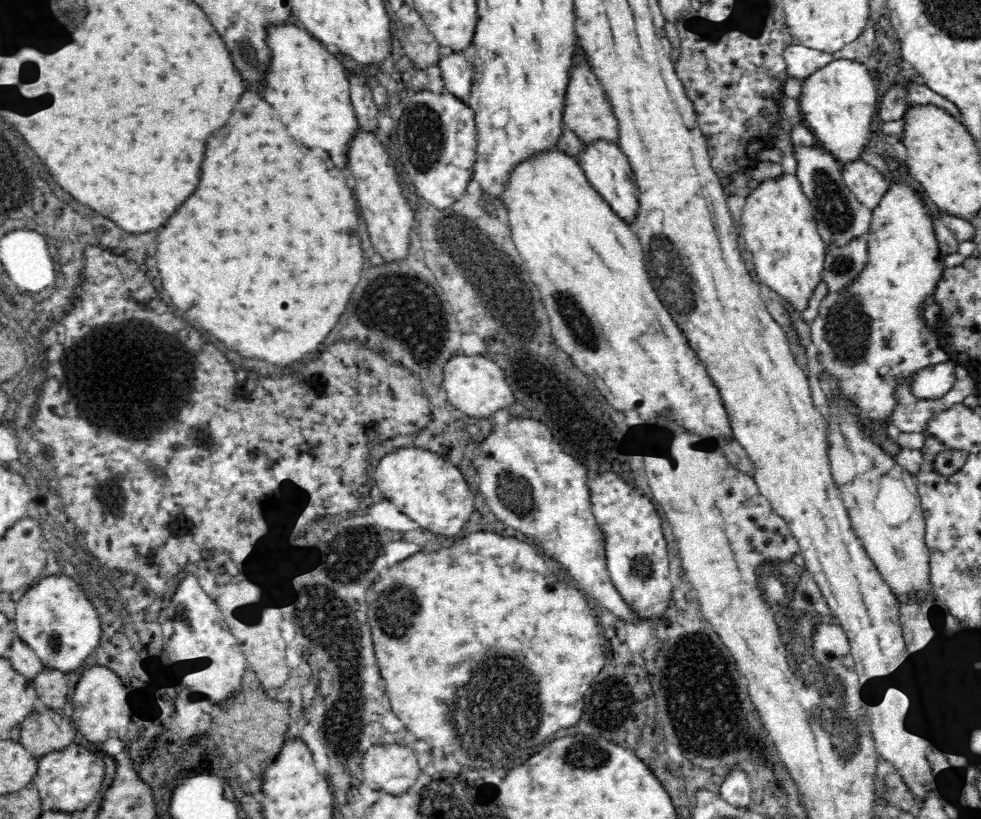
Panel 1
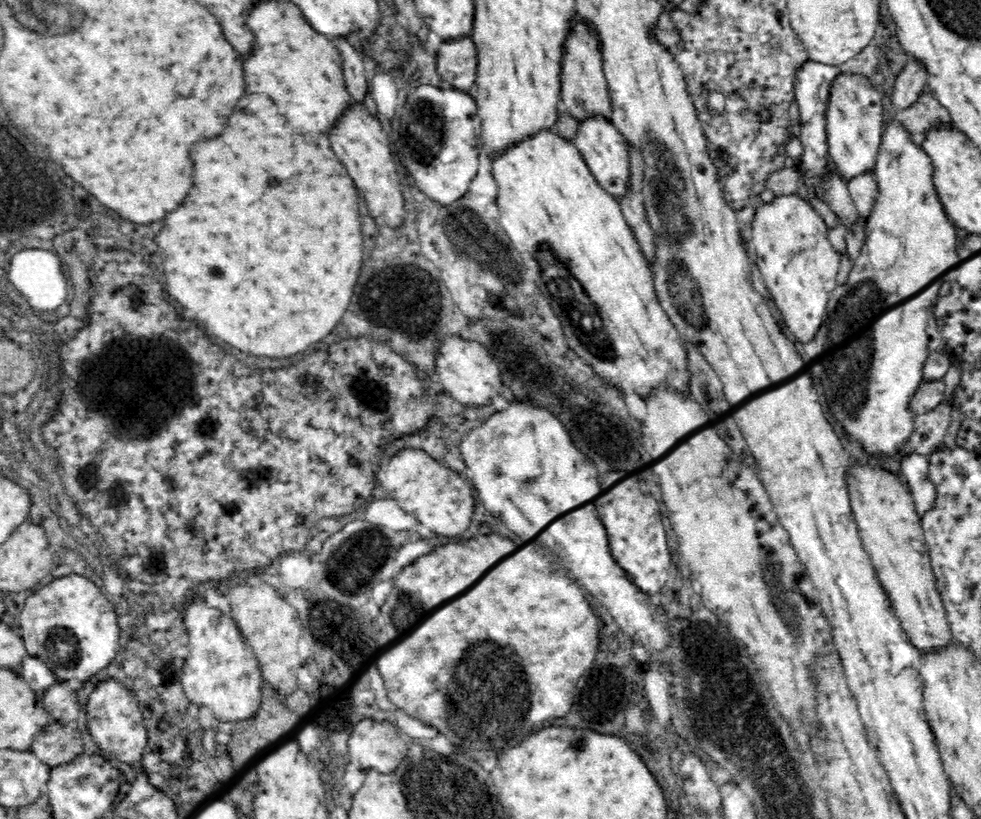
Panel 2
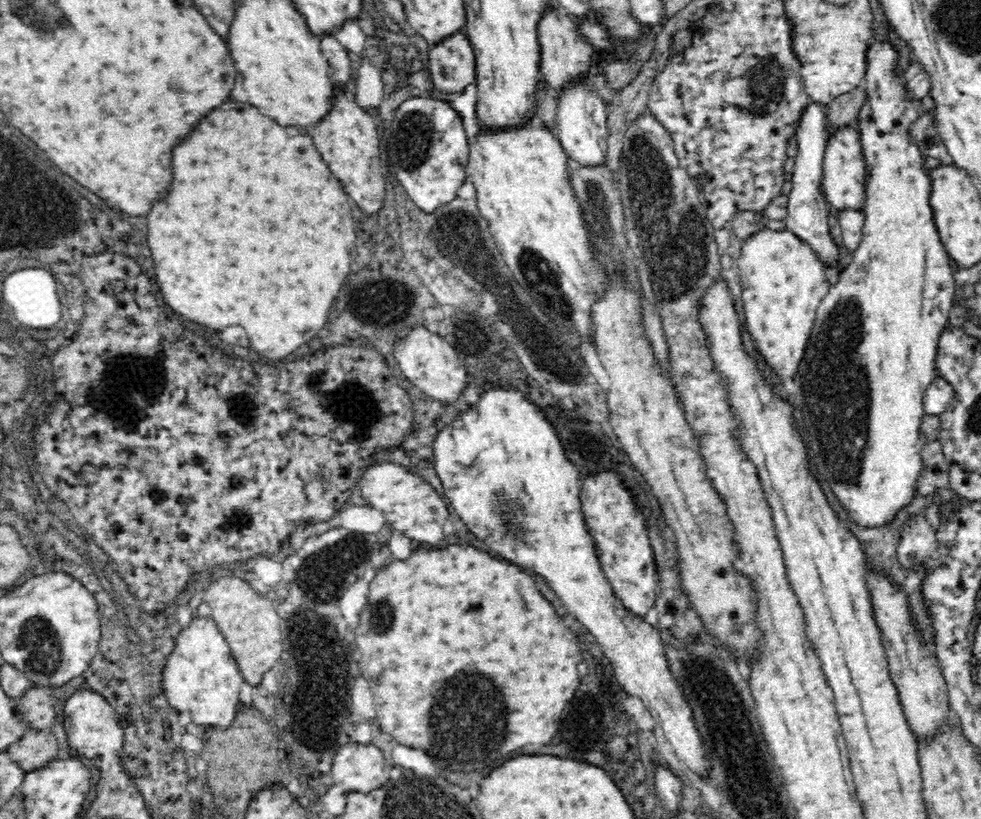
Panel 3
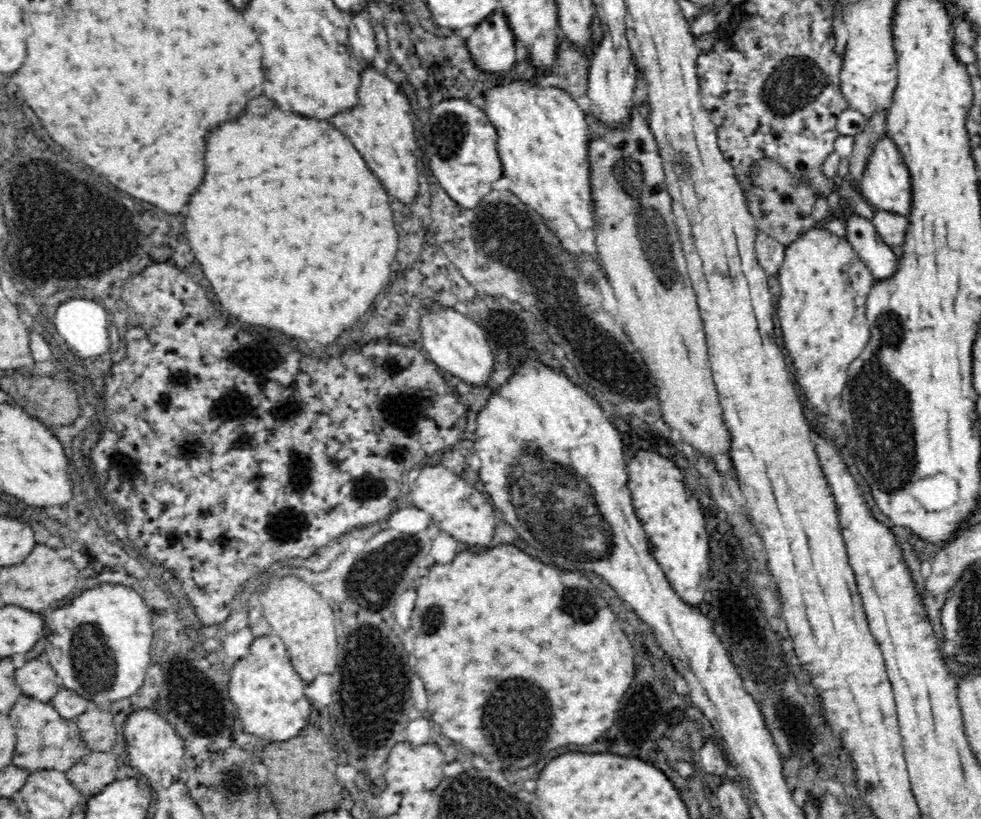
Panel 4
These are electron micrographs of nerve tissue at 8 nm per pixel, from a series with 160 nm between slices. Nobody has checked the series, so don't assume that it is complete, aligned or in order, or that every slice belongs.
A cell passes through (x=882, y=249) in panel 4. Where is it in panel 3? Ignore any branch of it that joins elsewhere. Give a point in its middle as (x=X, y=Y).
(x=807, y=218)

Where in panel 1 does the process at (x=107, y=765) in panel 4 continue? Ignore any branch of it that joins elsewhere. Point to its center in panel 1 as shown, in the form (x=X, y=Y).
(x=42, y=733)

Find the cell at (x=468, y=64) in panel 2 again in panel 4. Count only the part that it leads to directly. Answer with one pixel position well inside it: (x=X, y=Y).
(x=493, y=44)

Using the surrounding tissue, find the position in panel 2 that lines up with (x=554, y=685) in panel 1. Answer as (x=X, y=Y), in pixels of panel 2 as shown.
(x=547, y=675)

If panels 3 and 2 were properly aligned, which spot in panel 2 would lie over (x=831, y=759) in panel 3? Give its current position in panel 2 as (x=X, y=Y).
(x=851, y=725)

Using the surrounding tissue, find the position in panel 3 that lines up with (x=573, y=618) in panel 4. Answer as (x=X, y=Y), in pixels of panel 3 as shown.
(x=522, y=617)

